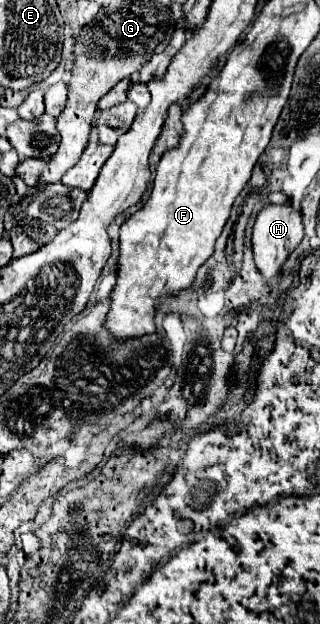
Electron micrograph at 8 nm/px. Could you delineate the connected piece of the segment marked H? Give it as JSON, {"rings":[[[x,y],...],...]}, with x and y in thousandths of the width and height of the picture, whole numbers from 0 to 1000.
{"rings":[[[913,324],[888,327],[838,327],[825,330],[794,359],[788,375],[788,397],[794,397],[794,417],[806,433],[825,446],[875,446],[875,429],[894,420],[900,407],[944,388],[950,381],[950,359],[944,359],[944,340],[913,330]]]}

